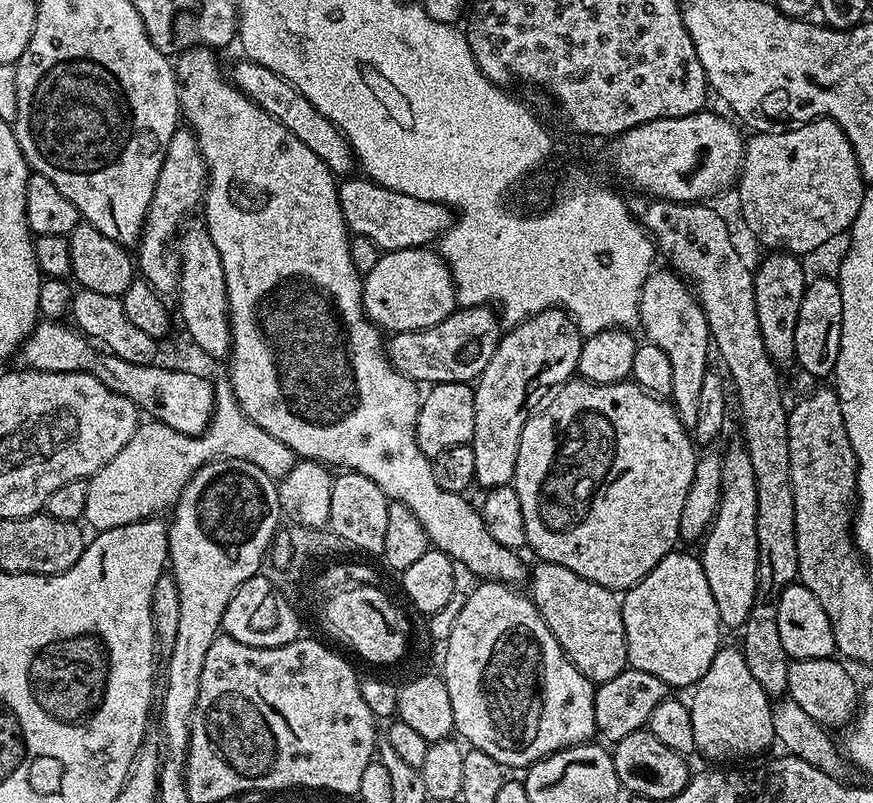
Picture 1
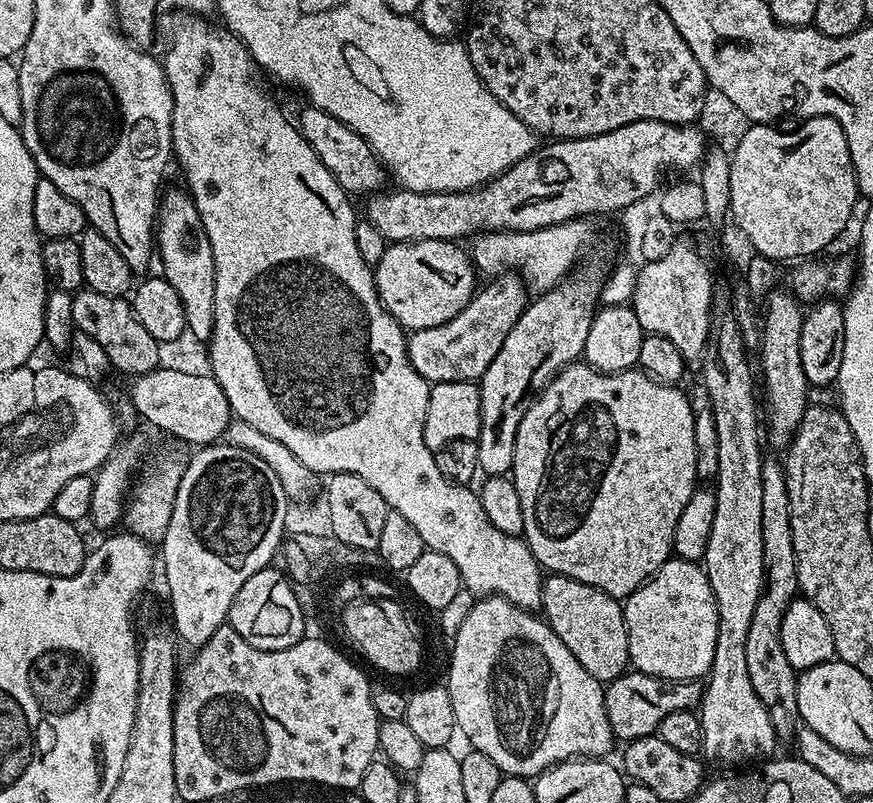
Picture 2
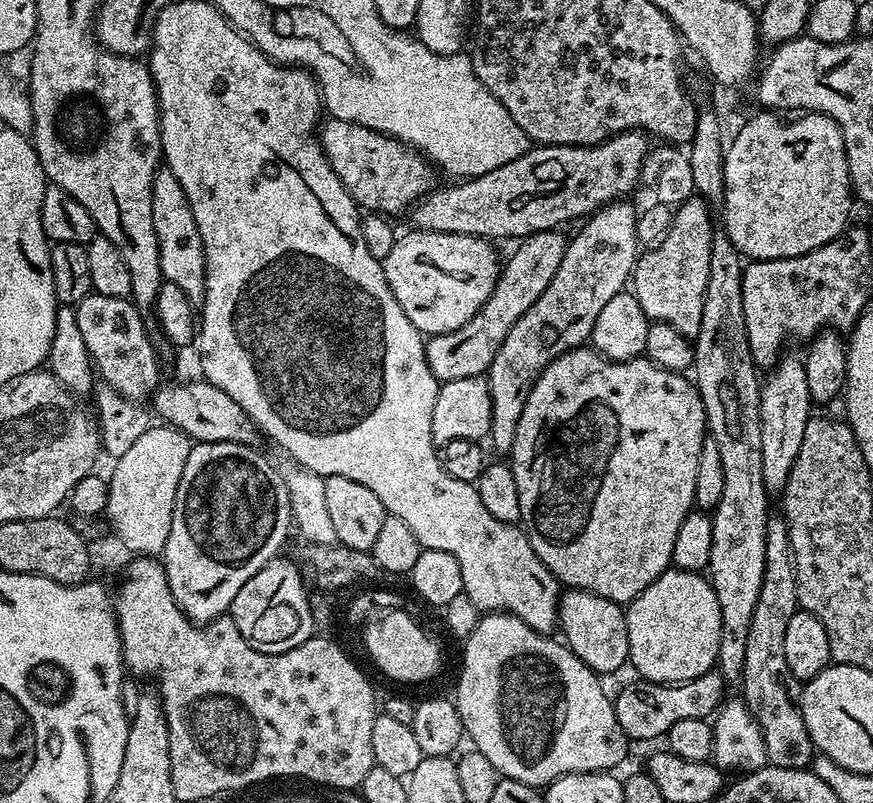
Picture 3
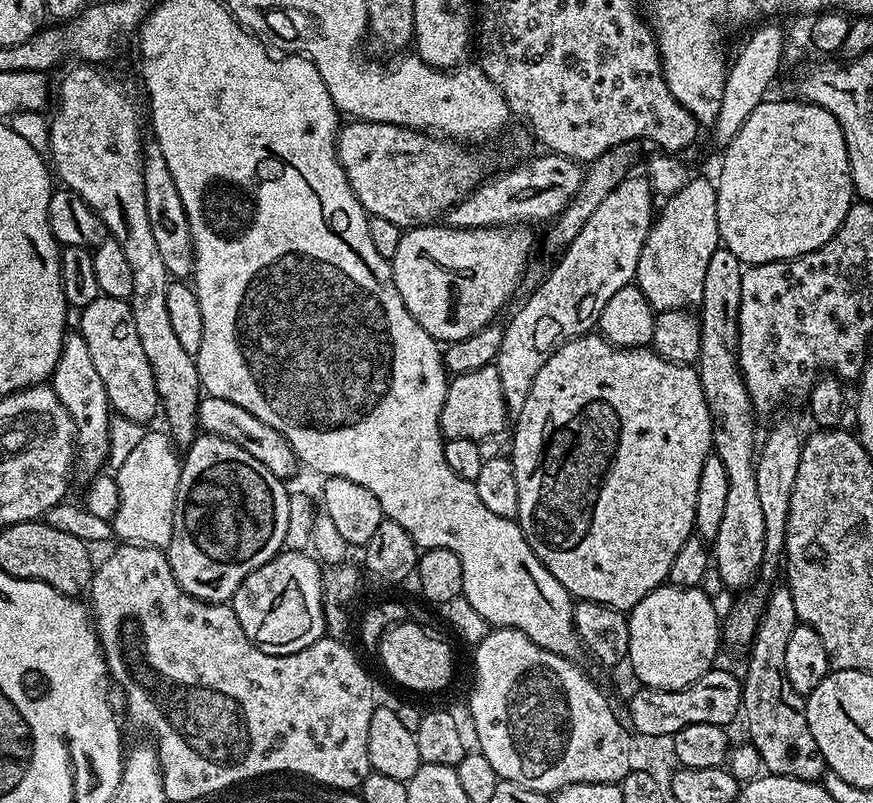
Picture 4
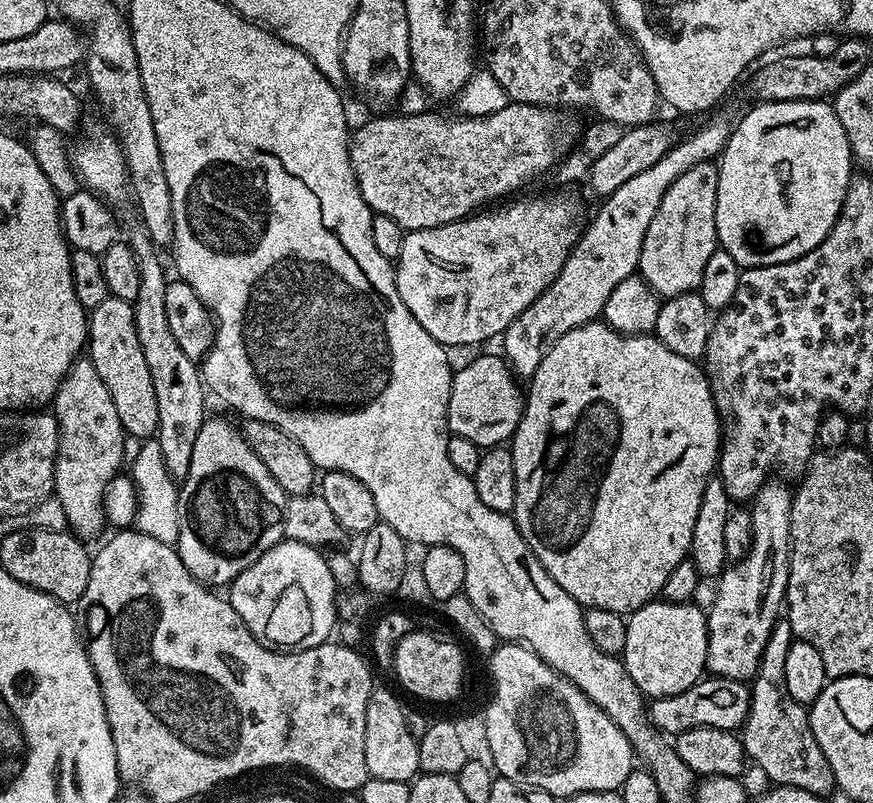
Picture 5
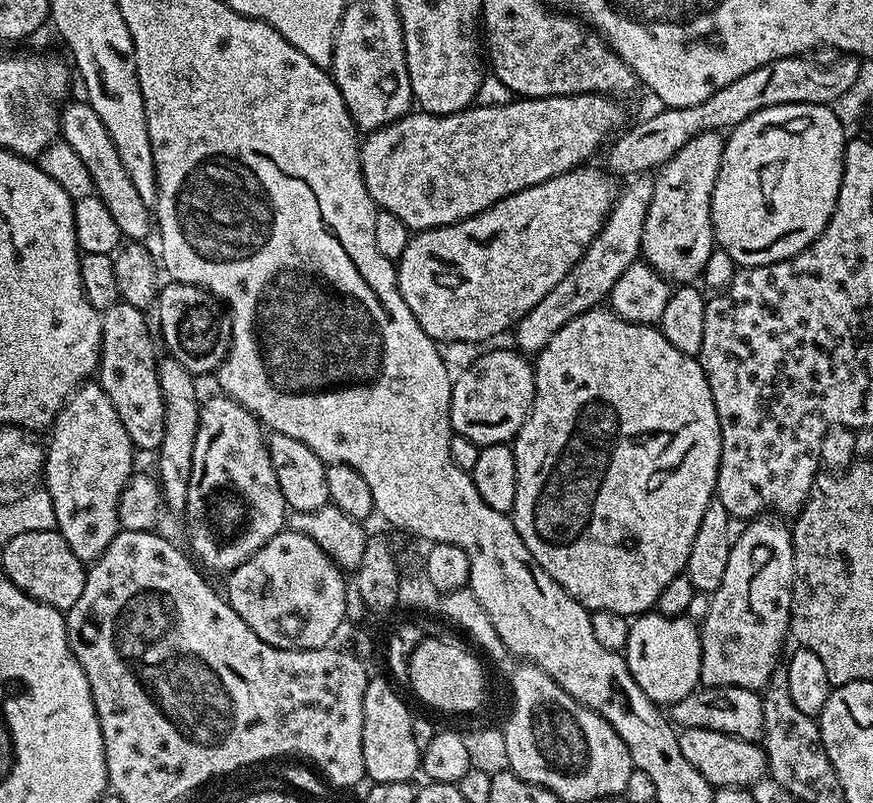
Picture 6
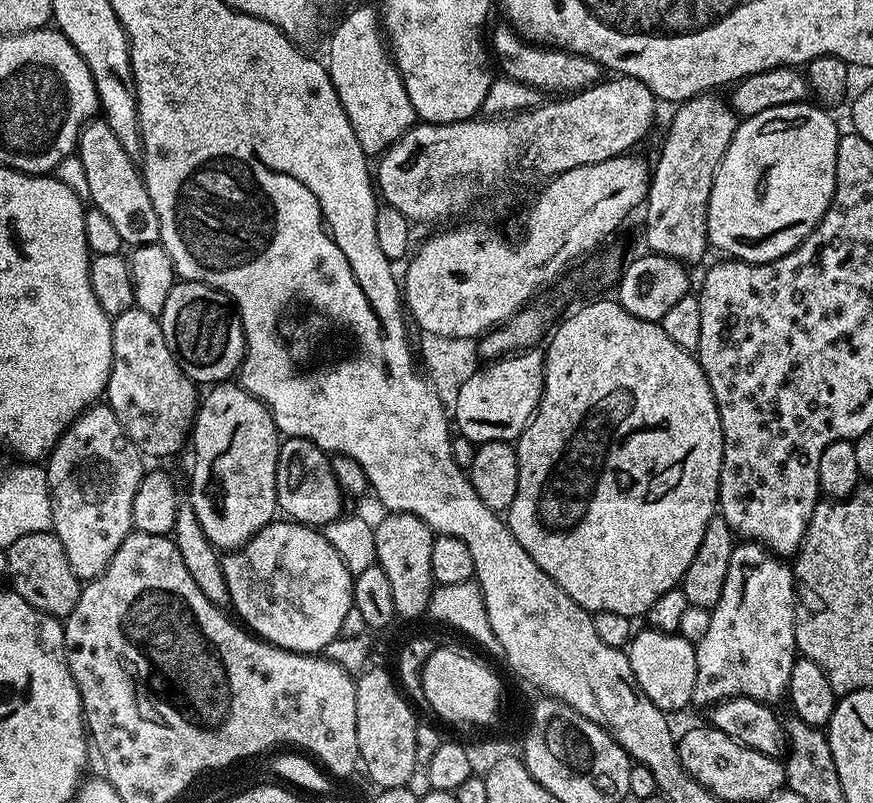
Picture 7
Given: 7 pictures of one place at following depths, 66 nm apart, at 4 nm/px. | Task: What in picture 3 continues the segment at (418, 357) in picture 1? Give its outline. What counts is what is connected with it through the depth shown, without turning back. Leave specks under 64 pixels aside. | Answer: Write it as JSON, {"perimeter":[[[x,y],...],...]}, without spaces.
{"perimeter":[[[563,231],[535,232],[523,237],[512,257],[505,259],[500,271],[500,278],[490,298],[466,322],[466,326],[458,326],[458,330],[450,330],[446,334],[427,337],[424,349],[426,362],[438,381],[453,380],[454,378],[474,378],[484,376],[494,362],[494,354],[502,350],[502,342],[506,342],[506,334],[514,330],[514,322],[538,302],[542,290],[550,286],[558,266],[568,249],[569,237],[563,236]]]}

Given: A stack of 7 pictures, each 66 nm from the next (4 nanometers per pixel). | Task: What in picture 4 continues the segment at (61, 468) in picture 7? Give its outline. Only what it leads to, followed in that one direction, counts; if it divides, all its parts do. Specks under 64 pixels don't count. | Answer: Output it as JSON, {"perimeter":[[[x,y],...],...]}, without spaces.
{"perimeter":[[[72,330],[65,335],[62,354],[58,354],[58,362],[50,377],[50,387],[54,394],[58,394],[62,406],[66,406],[76,427],[75,471],[87,478],[95,477],[108,463],[110,424],[114,411],[106,394],[106,386],[102,386],[102,378],[90,358],[90,346],[86,346],[86,338],[82,338],[79,331]]]}

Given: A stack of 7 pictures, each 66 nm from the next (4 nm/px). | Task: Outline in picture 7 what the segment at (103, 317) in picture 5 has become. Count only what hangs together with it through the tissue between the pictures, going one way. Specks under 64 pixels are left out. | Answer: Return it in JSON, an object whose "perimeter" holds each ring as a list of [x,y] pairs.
{"perimeter":[[[135,306],[126,309],[124,313],[112,317],[112,369],[110,370],[110,378],[108,379],[108,387],[106,389],[106,403],[108,407],[114,410],[118,422],[122,422],[122,430],[126,430],[126,434],[139,446],[141,453],[145,457],[172,456],[183,444],[185,447],[186,441],[189,439],[192,431],[192,425],[196,419],[196,410],[198,407],[198,392],[196,396],[196,391],[198,391],[197,385],[178,366],[174,354],[170,354],[170,346],[166,346],[166,338],[162,334],[160,321],[157,317],[146,314],[146,310]]]}

